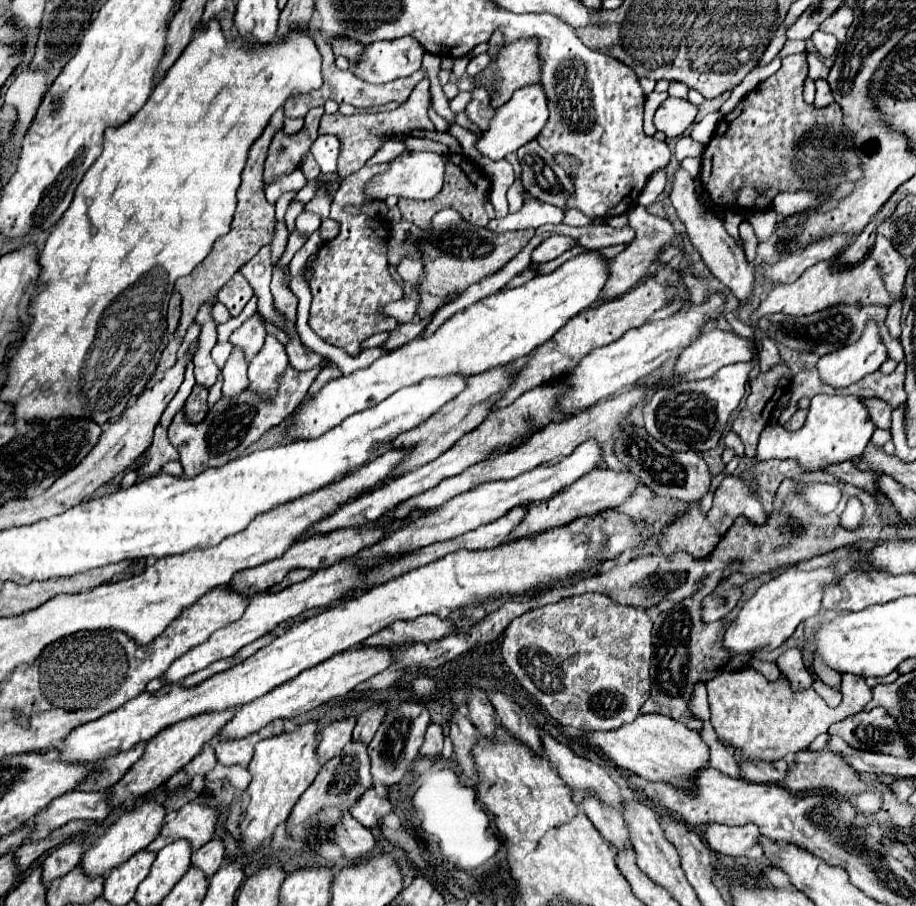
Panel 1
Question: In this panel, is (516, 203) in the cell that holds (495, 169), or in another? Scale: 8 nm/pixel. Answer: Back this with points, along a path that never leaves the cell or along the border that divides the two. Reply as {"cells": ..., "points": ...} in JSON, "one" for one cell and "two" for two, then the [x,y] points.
{"cells":"two","points":[[508,213],[508,201],[506,196],[508,190],[513,186],[513,183],[516,180]]}

